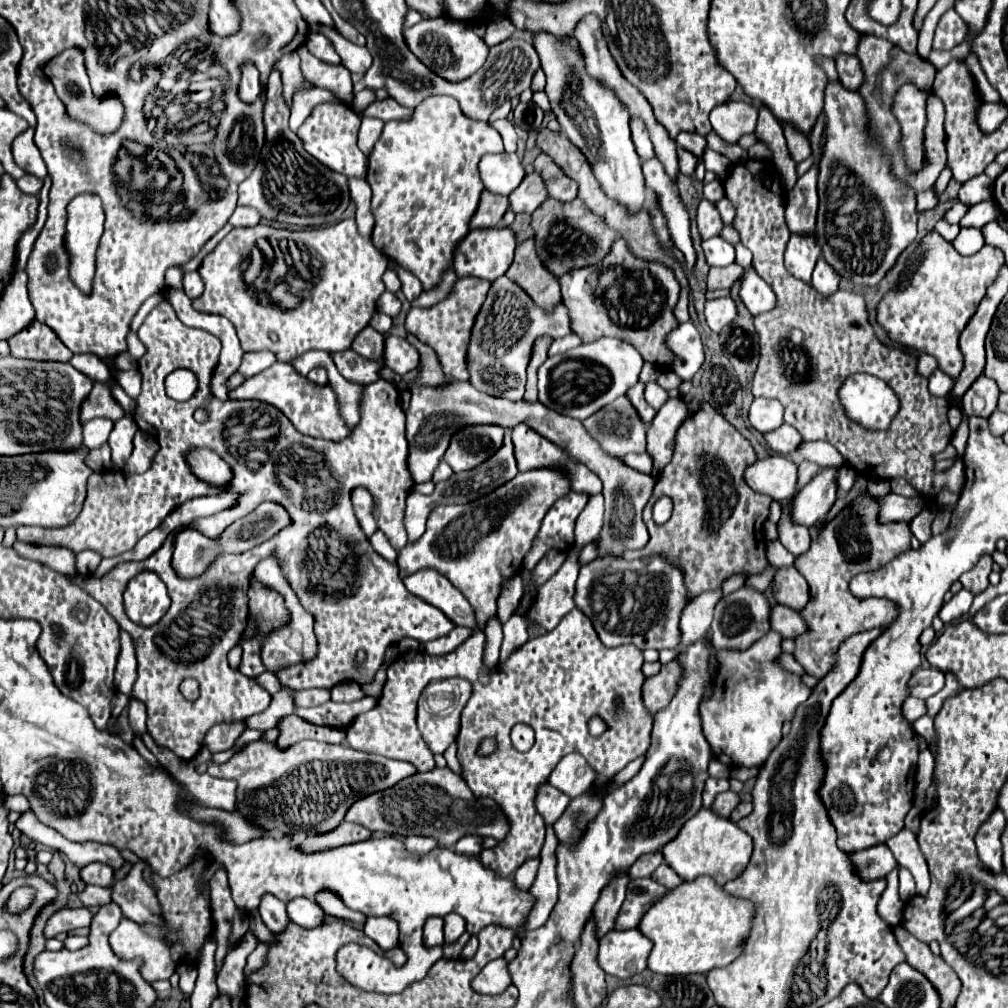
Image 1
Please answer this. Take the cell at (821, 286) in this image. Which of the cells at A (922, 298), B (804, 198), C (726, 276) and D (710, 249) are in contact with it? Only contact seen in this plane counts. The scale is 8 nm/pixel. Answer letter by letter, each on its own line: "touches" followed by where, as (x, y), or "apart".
A: apart
B: apart
C: apart
D: apart

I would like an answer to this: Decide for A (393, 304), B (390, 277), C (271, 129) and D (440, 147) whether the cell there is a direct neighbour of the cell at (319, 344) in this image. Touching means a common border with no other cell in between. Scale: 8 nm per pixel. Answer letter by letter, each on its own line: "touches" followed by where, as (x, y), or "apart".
A: touches (378, 298)
B: touches (382, 275)
C: touches (287, 226)
D: touches (378, 250)

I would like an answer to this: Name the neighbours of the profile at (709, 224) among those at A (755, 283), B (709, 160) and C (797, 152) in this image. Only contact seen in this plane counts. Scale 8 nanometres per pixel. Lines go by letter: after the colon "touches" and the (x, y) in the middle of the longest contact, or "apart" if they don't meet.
A: apart
B: apart
C: apart

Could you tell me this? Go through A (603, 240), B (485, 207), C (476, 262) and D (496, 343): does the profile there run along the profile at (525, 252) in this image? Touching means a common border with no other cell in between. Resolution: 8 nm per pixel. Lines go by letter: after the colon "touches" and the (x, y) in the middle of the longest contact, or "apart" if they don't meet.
A: touches (540, 260)
B: apart
C: touches (512, 259)
D: touches (529, 296)

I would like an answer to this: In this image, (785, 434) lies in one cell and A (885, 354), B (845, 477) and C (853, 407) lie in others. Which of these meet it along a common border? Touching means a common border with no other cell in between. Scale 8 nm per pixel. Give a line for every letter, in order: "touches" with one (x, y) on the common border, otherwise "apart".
A: touches (795, 429)
B: apart
C: apart

